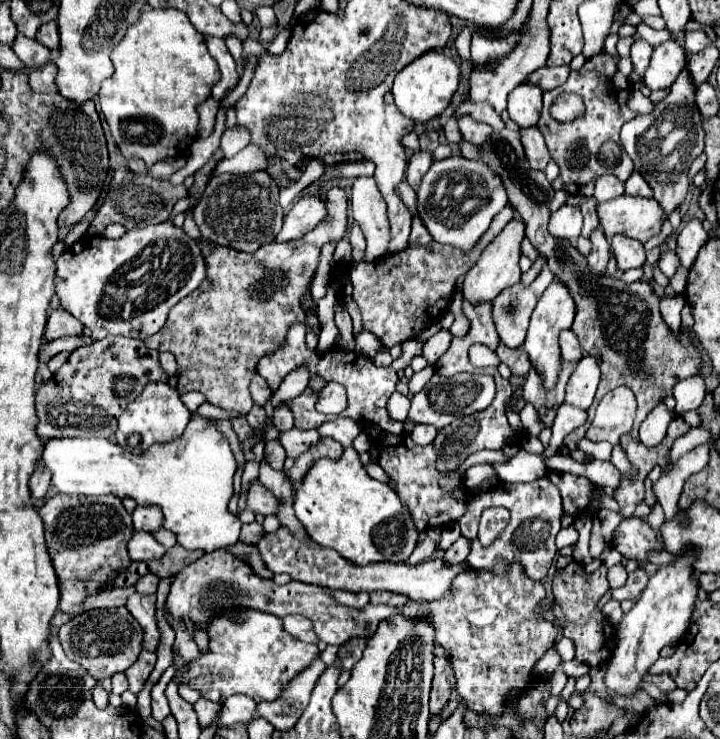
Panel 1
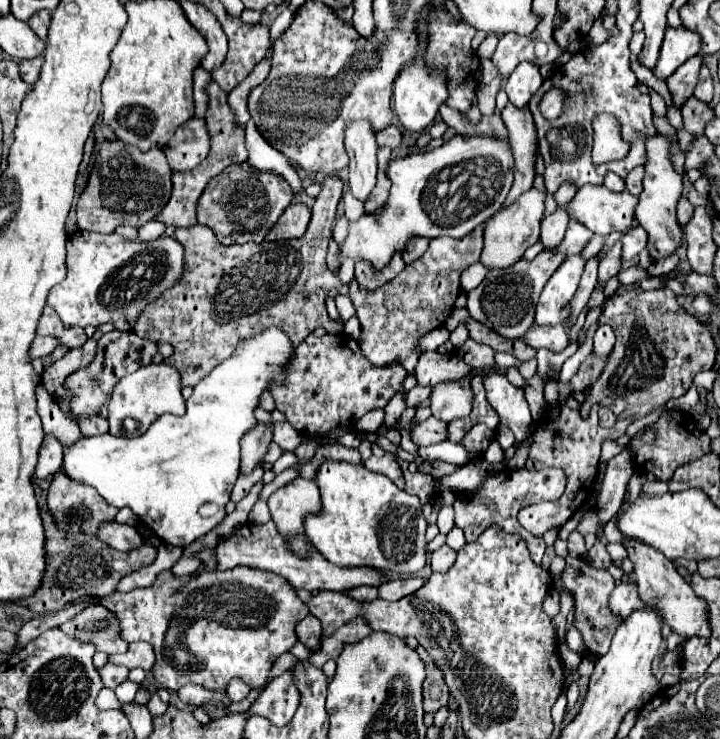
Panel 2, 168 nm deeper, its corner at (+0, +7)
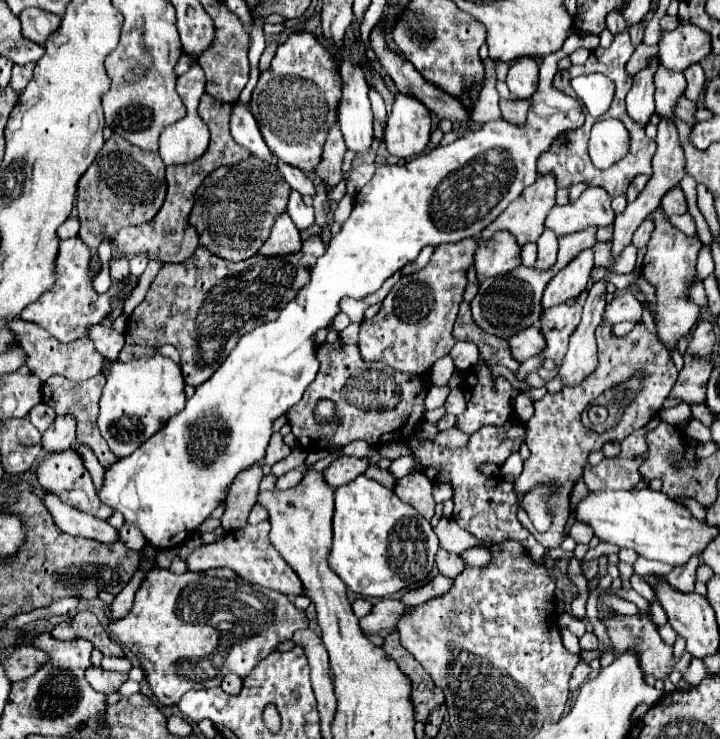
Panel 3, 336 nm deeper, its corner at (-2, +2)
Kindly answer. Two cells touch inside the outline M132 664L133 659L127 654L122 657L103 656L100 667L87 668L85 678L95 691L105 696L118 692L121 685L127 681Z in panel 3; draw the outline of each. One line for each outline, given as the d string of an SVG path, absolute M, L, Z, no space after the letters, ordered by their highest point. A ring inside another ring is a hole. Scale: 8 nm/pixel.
M127 654L122 657L103 656L100 667L105 671L129 674L129 670L131 670L132 664L133 659L131 659L131 657L128 657Z
M91 666L87 668L85 678L95 691L103 693L105 696L109 693L118 692L121 685L127 681L128 674L105 671L101 667Z

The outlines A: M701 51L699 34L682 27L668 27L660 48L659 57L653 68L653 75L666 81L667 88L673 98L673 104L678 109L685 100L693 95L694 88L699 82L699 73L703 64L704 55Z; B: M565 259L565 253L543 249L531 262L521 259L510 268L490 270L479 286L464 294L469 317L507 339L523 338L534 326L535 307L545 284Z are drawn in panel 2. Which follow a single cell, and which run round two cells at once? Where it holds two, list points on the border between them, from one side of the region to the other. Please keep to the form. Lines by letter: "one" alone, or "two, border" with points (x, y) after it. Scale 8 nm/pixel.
A: two, border (699, 53), (689, 57), (666, 81)
B: one

